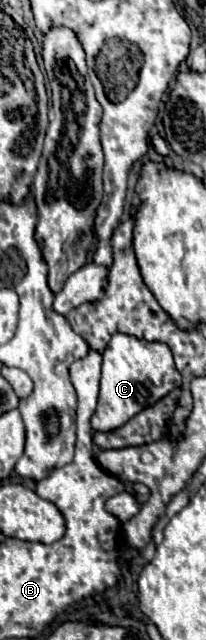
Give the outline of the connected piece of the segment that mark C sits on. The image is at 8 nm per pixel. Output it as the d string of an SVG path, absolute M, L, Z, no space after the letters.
M114 333L102 353L102 379L98 407L92 417L94 431L112 431L122 427L138 411L154 405L158 399L182 385L180 373L174 367L172 351L164 343L150 343L132 335Z

